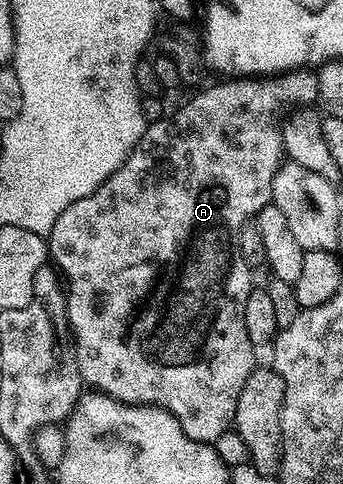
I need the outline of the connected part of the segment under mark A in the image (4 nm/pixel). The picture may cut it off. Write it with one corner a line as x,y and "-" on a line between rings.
308,68
286,72
271,80
220,80
217,86
198,91
173,114
171,111
162,120
147,123
144,134
126,161
101,186
94,188
90,196
74,200
74,204
70,204
70,208
54,220
54,228
46,235
47,253
66,287
66,326
76,345
76,367
85,387
107,394
118,402
125,402
127,406
162,408
170,412
178,424
182,424
182,432
186,432
186,436
195,442
214,444
218,436
233,429
238,412
238,395
242,393
246,380
250,380
250,372
258,365
257,347
252,346
250,336
246,336
246,296
250,296
254,289
254,270
246,264
246,260
242,260
238,236
242,224
253,221
256,213
272,201
274,176
286,158
280,117
287,110
295,111
307,107
312,101
315,103
319,97
318,77

